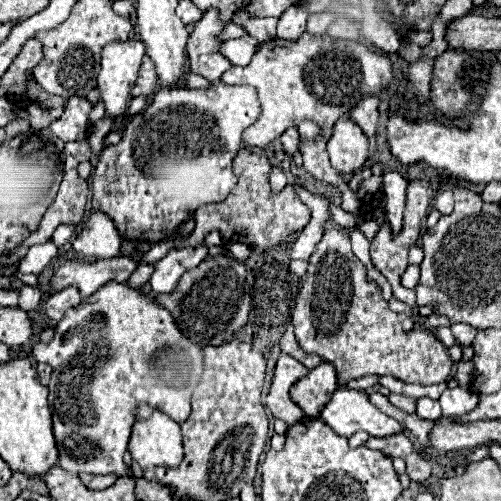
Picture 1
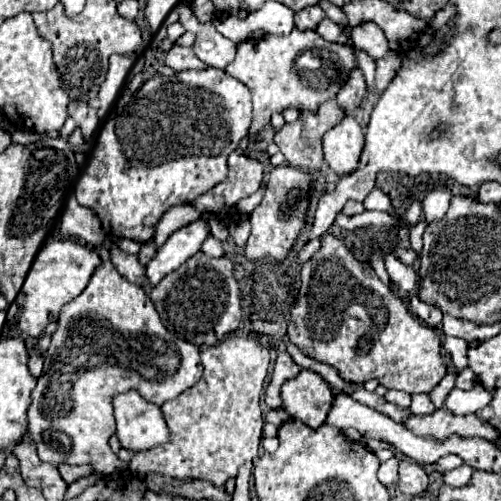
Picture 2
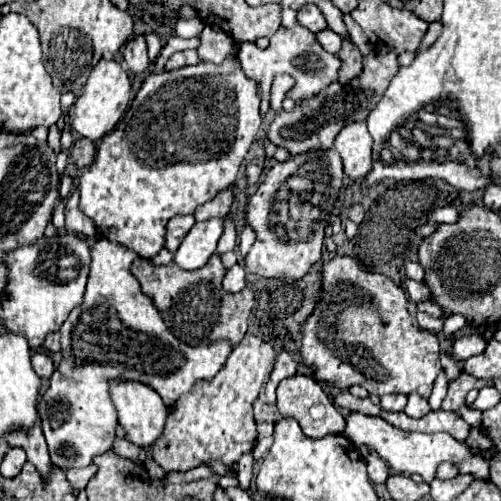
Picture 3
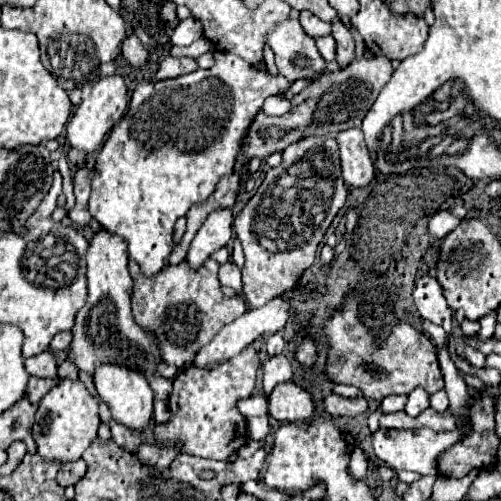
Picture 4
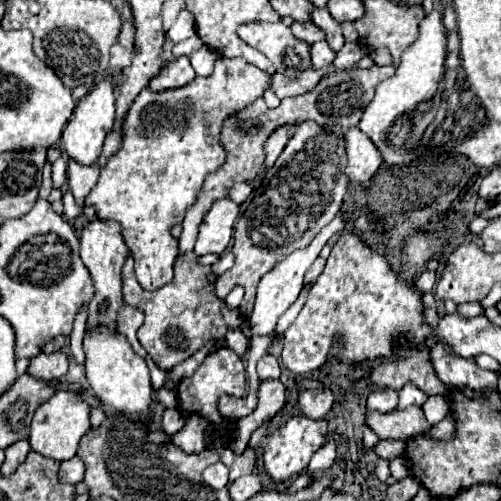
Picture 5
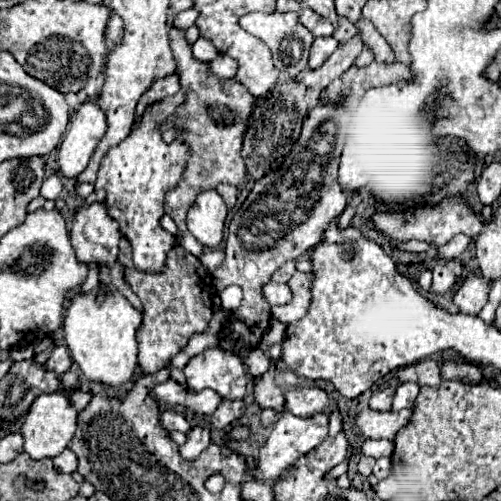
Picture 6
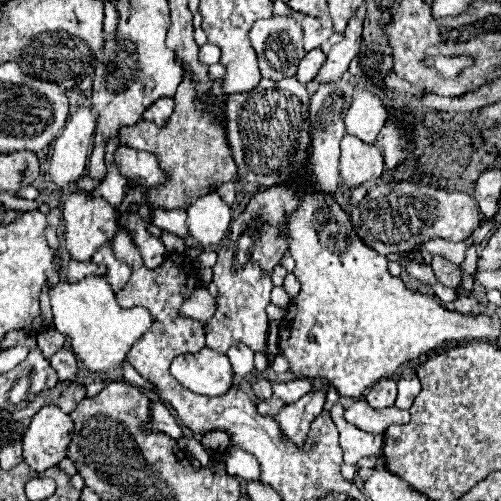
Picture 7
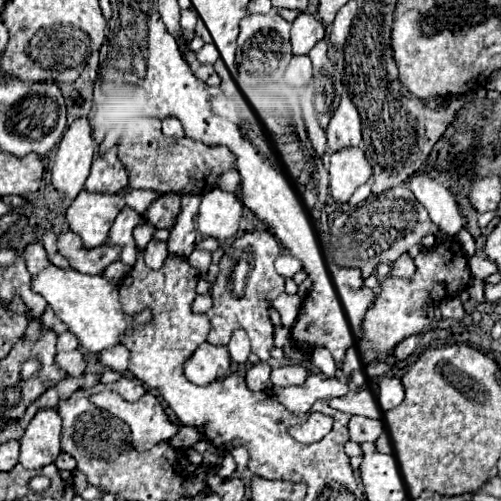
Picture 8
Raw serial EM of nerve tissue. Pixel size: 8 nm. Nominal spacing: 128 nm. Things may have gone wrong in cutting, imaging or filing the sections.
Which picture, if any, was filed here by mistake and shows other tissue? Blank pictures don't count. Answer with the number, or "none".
none

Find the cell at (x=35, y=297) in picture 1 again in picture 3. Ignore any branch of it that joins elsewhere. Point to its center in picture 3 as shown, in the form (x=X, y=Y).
(x=13, y=189)

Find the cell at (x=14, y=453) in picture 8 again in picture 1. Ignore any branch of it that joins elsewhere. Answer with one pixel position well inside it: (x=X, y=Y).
(x=0, y=472)

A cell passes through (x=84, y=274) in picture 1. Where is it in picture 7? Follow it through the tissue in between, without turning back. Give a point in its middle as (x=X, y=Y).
(x=7, y=284)

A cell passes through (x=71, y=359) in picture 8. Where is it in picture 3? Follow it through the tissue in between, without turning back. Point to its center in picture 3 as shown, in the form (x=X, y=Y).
(x=42, y=364)

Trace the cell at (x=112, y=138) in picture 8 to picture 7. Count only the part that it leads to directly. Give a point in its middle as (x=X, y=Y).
(x=97, y=169)

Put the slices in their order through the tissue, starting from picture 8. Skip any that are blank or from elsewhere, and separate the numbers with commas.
8, 7, 6, 5, 4, 3, 2, 1

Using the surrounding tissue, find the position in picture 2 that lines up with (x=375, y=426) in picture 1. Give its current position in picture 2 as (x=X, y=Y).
(x=372, y=424)

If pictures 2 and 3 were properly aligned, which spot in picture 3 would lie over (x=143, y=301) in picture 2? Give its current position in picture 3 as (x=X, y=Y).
(x=152, y=302)

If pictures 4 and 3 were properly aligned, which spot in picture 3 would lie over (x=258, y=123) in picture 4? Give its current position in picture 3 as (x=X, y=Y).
(x=258, y=119)

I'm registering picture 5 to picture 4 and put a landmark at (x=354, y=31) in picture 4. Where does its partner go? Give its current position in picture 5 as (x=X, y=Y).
(x=354, y=34)

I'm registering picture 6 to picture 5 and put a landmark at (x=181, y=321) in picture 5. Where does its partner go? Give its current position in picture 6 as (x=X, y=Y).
(x=185, y=315)

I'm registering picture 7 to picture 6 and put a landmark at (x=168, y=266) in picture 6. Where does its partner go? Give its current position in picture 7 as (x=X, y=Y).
(x=166, y=270)

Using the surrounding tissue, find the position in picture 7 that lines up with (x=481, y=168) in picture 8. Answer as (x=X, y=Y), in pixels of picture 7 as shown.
(x=493, y=165)

